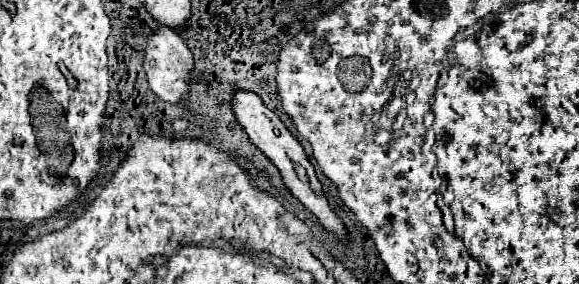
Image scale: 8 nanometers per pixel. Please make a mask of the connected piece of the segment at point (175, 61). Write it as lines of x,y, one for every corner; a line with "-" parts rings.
157,28
155,34
147,40
143,66
145,66
145,72
147,72
149,88
155,92
155,96
159,100
163,100
167,104
179,104
179,102
187,100
195,60
193,60
191,50
187,48
187,44
183,42
183,38
179,34
175,34
169,28

